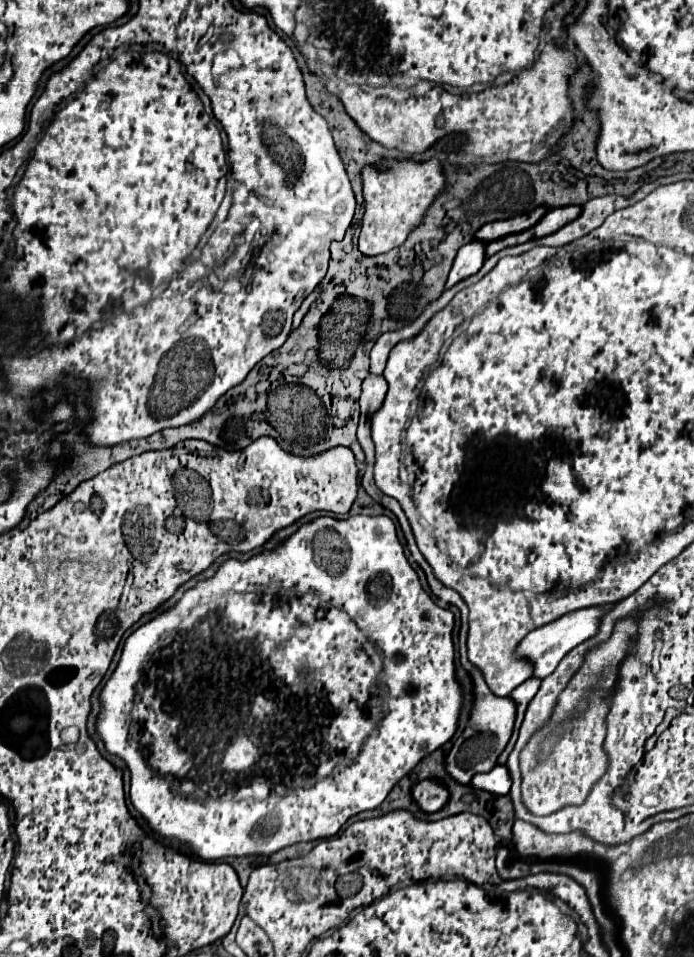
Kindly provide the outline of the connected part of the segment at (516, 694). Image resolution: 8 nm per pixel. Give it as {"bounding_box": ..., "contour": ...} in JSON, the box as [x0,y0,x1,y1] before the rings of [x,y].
{"bounding_box":[509,678,539,740],"contour":[[[531,678],[529,682],[521,684],[517,690],[513,690],[513,694],[509,694],[509,698],[515,702],[515,708],[517,708],[517,716],[515,716],[515,726],[513,726],[513,734],[511,734],[511,740],[517,740],[517,732],[519,732],[519,726],[523,722],[523,714],[527,710],[527,702],[535,696],[535,692],[539,690],[539,684],[535,678]]]}

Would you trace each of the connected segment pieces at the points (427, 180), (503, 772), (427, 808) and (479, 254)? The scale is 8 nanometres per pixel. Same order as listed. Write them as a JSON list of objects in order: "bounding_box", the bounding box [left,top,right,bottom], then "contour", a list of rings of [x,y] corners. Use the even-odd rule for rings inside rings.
[{"bounding_box":[359,162,445,256],"contour":[[[393,162],[383,170],[365,168],[363,170],[363,196],[365,196],[365,216],[359,236],[359,252],[363,256],[385,254],[405,242],[409,232],[421,222],[425,210],[445,188],[445,176],[439,162],[417,164],[417,162]]]},{"bounding_box":[469,766,511,796],"contour":[[[495,766],[493,770],[485,772],[485,774],[475,774],[475,778],[469,782],[469,786],[473,790],[485,790],[497,796],[505,796],[509,794],[511,788],[511,778],[505,766]]]},{"bounding_box":[411,780,449,814],"contour":[[[423,780],[411,788],[411,798],[419,806],[419,810],[431,814],[431,812],[441,810],[441,806],[447,804],[449,792],[445,790],[443,784],[435,780]]]},{"bounding_box":[445,242,485,290],"contour":[[[471,242],[461,246],[461,250],[457,252],[457,258],[453,260],[453,268],[449,272],[445,290],[449,290],[451,286],[455,286],[457,282],[473,276],[475,272],[479,272],[479,268],[483,266],[485,260],[485,244],[483,242]]]}]

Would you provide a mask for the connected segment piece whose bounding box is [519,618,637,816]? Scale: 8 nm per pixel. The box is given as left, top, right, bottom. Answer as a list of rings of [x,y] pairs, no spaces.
[[[621,618],[613,632],[619,634],[621,640],[605,640],[601,646],[589,650],[585,666],[577,670],[573,682],[569,682],[569,686],[557,698],[553,718],[539,732],[533,732],[519,754],[521,798],[525,808],[535,816],[547,816],[565,806],[583,804],[595,782],[607,772],[609,758],[605,756],[603,740],[605,714],[609,712],[609,706],[605,706],[601,698],[605,698],[605,694],[613,690],[613,682],[617,682],[617,662],[621,662],[625,654],[633,652],[637,624],[633,618]]]

